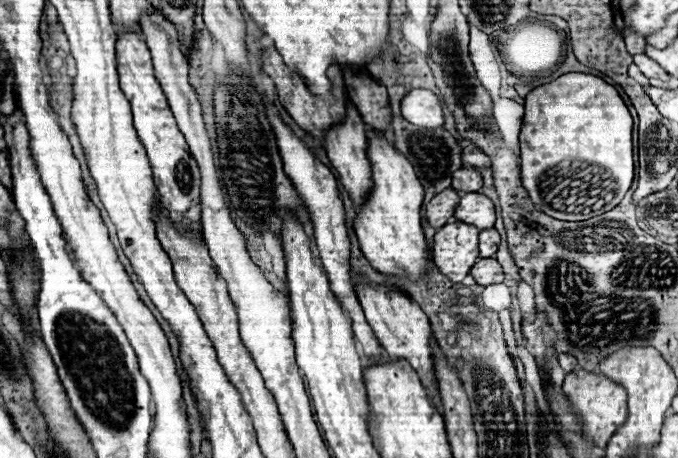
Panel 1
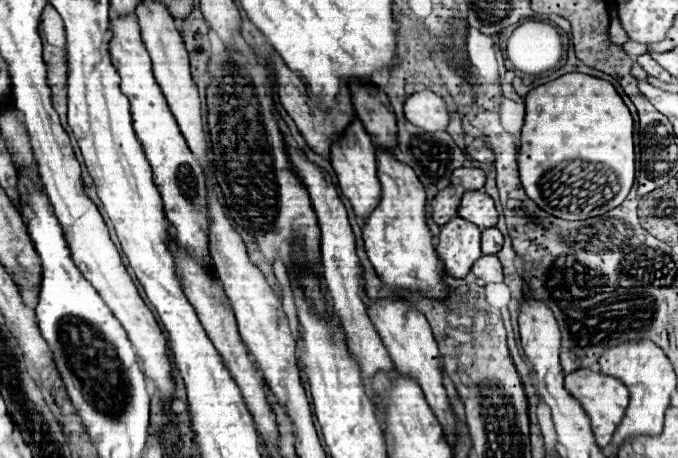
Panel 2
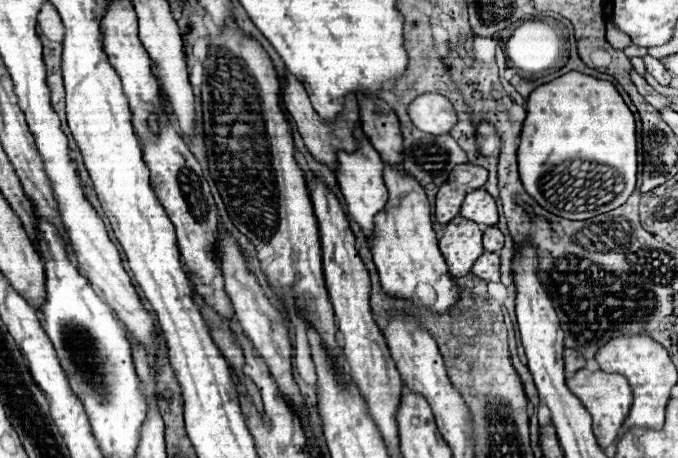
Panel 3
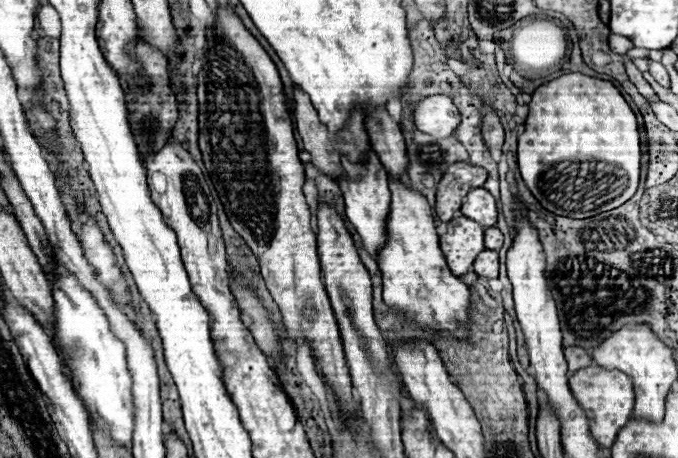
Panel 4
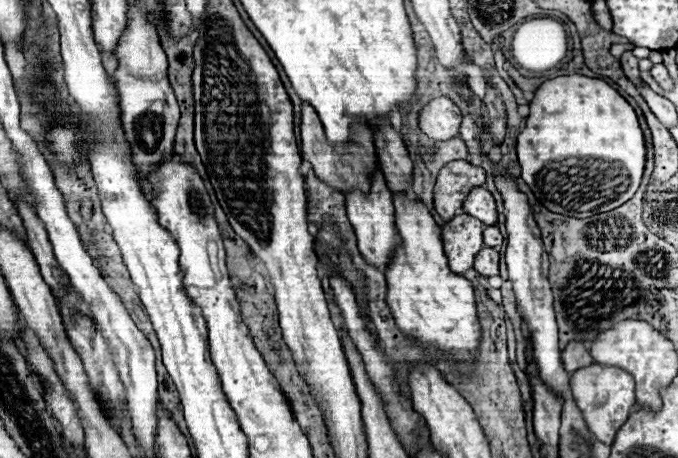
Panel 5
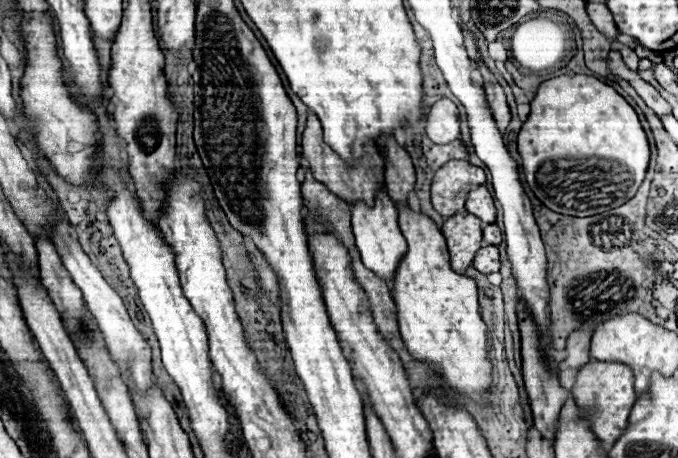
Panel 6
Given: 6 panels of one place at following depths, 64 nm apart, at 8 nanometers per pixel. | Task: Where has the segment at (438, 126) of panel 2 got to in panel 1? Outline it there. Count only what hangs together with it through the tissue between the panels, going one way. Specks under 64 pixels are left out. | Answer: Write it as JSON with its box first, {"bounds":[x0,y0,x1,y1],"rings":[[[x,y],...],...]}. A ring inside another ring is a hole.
{"bounds":[402,88,444,128],"rings":[[[416,88],[402,98],[402,116],[420,128],[438,128],[444,124],[440,100],[424,88]]]}

